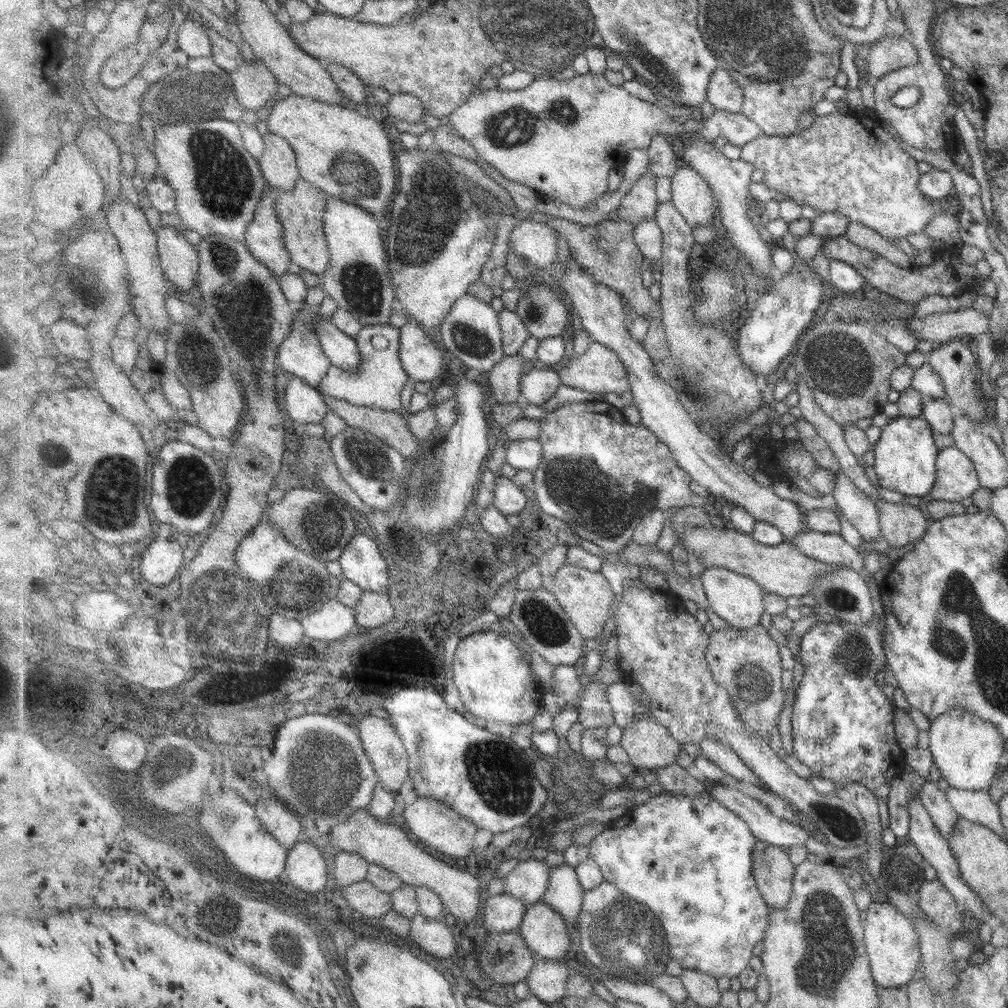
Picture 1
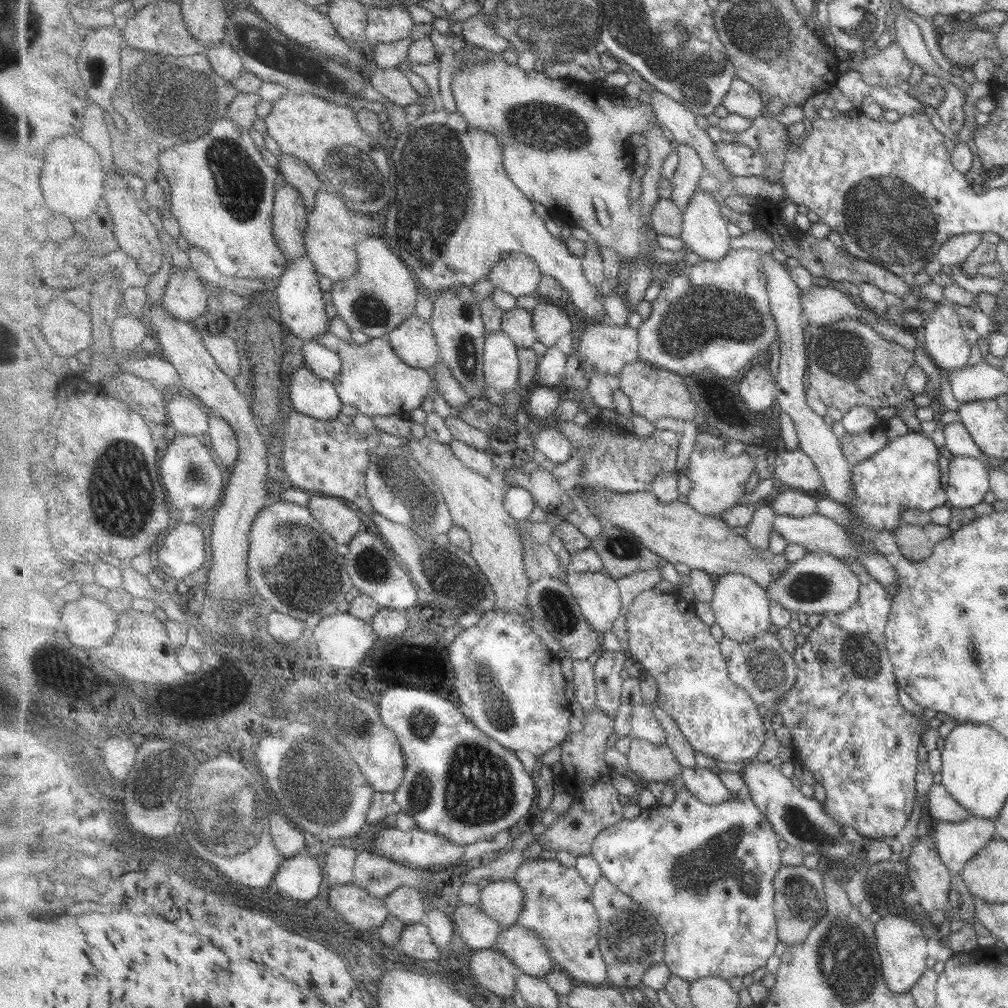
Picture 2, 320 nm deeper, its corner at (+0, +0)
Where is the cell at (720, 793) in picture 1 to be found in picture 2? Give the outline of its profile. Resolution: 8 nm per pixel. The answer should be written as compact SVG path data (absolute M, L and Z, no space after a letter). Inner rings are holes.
M683 767L681 777L684 787L705 804L716 805L737 798L722 781L719 774L705 767Z

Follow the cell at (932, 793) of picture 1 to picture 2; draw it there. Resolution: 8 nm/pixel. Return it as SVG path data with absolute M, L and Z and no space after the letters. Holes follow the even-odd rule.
M969 817L959 823L933 824L930 837L940 861L953 875L963 868L975 852L996 837L996 832L990 821Z

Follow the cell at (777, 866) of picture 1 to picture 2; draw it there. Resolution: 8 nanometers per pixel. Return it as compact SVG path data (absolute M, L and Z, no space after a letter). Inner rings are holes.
M804 865L787 866L779 870L775 877L775 908L778 919L778 936L788 946L803 944L810 932L819 922L819 918L827 916L828 900L826 882L818 868L809 869Z

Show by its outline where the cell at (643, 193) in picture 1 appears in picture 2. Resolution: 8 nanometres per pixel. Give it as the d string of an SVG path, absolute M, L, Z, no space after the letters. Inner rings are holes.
M660 199L650 214L650 224L657 234L681 238L684 211L671 199Z

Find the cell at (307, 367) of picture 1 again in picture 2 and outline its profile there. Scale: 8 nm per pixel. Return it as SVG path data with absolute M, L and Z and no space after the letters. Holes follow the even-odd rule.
M305 341L303 342L302 354L305 366L320 377L328 381L339 378L343 361L338 352L317 341Z

